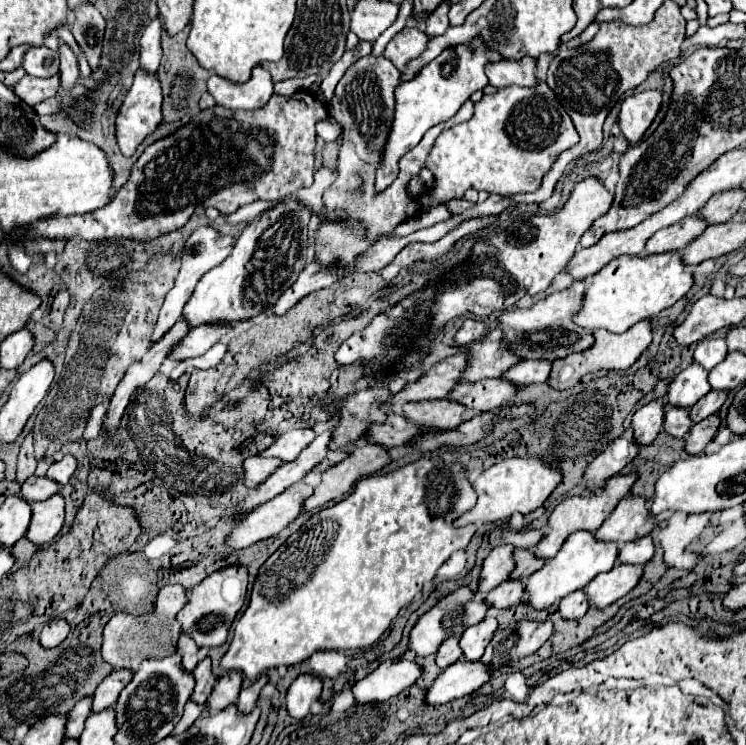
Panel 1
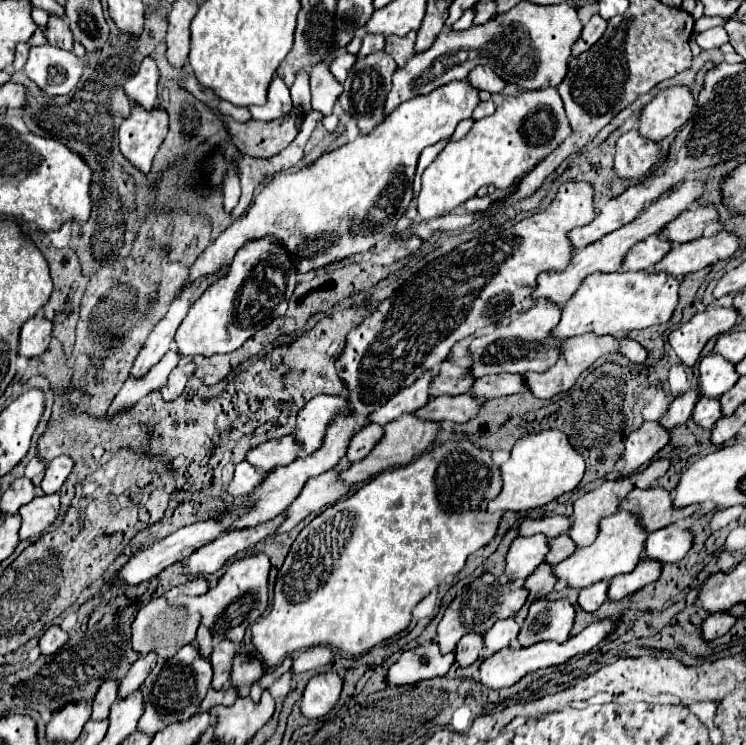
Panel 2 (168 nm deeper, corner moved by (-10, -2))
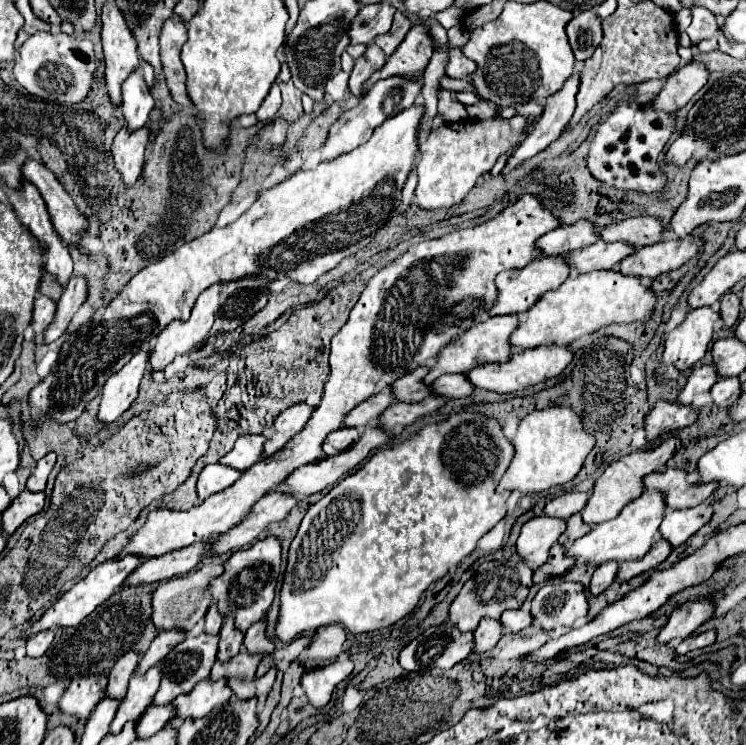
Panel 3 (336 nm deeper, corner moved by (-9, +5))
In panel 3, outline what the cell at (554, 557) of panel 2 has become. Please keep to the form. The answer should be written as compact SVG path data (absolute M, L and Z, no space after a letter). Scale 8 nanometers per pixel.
M574 514L574 516L568 520L568 528L566 528L566 532L558 538L558 542L564 544L564 546L570 546L574 540L578 540L582 534L586 534L586 532L590 532L590 530L592 530L592 526L586 524L580 514Z

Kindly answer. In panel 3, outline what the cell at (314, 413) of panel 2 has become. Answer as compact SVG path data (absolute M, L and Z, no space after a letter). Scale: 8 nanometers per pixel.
M298 402L290 408L286 408L274 420L274 434L266 440L266 448L262 452L262 458L272 456L274 452L278 452L286 444L286 440L290 440L294 434L298 434L304 428L304 424L308 422L312 410L314 408L310 408L306 402Z

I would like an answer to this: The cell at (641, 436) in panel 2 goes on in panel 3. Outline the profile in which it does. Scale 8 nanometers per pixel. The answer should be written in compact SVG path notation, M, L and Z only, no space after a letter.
M660 400L654 404L652 412L644 420L646 438L656 440L658 436L662 436L666 432L674 432L674 430L680 430L684 426L690 426L698 420L698 414L700 412L694 410L692 406Z

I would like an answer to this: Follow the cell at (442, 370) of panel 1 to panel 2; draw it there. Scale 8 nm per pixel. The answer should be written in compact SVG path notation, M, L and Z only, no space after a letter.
M431 373L421 375L411 387L399 391L393 399L389 399L389 401L387 401L385 405L381 405L375 413L371 413L371 415L369 415L369 421L371 421L371 423L385 425L385 423L397 419L397 417L403 415L403 413L411 413L411 411L417 411L419 407L425 407L425 405L431 401L431 395L429 395L431 379L433 379Z

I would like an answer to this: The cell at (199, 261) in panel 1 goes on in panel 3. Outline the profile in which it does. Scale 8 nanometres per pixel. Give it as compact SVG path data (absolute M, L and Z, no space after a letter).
M140 350L122 370L110 376L110 380L104 386L100 408L96 414L96 420L100 424L116 422L130 408L130 404L138 396L138 386L146 370L146 364L148 364L148 352Z

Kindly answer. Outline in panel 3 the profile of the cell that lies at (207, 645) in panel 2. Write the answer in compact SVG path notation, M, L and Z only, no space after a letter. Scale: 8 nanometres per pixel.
M212 604L204 616L204 630L208 634L218 634L220 632L220 626L224 622L224 616L218 612L218 606Z

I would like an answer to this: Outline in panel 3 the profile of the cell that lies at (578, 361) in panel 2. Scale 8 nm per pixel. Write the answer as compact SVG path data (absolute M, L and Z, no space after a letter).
M540 346L534 350L516 350L512 358L502 364L484 364L482 368L472 368L470 372L466 372L466 378L470 378L470 384L474 384L476 388L508 394L562 374L562 370L570 364L570 360L572 350L568 350L568 346Z

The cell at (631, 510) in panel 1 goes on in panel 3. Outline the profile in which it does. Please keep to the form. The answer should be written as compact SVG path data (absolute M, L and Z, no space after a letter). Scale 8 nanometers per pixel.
M662 468L646 476L644 484L650 490L662 490L668 494L668 508L690 508L702 504L716 488L718 484L706 482L706 484L690 484L686 480L686 470L680 468Z

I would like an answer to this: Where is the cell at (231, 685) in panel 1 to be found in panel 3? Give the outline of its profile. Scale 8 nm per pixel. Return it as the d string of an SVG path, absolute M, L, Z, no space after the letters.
M266 618L258 620L256 624L252 624L252 626L246 630L244 648L246 648L248 652L258 652L258 654L262 654L262 656L274 650L274 640L266 636Z

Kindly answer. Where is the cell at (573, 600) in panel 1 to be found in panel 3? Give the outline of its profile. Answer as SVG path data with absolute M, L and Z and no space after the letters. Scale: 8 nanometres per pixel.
M614 560L600 564L594 570L594 576L592 576L592 582L590 582L590 594L604 592L616 580L616 572L618 572L618 564L614 564Z

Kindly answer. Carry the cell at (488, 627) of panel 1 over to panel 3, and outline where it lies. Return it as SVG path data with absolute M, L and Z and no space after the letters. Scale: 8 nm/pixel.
M516 608L516 610L506 610L500 618L500 622L504 624L504 634L516 634L520 630L524 630L526 626L530 626L534 622L532 614L528 610Z

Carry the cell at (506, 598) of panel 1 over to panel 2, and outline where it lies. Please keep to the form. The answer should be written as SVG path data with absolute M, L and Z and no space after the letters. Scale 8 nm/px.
M541 563L537 567L537 571L533 571L525 581L525 589L529 591L529 601L537 601L537 599L549 595L553 585L555 585L555 575L553 575L551 567L547 563Z

